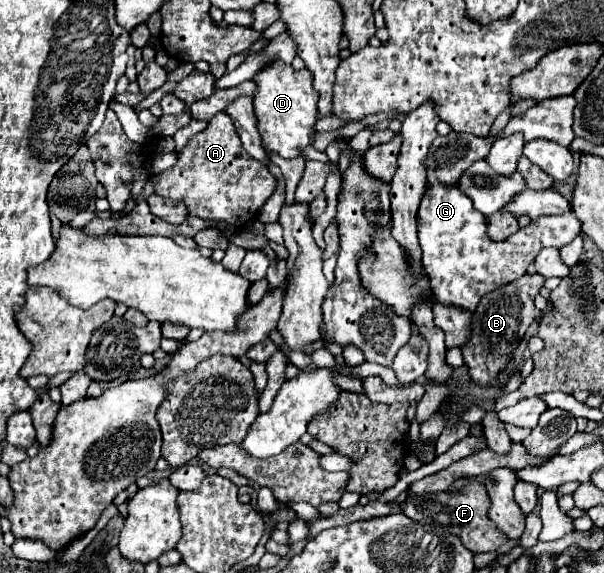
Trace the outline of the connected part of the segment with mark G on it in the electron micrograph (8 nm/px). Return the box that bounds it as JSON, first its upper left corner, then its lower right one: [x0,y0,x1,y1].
[418,181,582,311]

